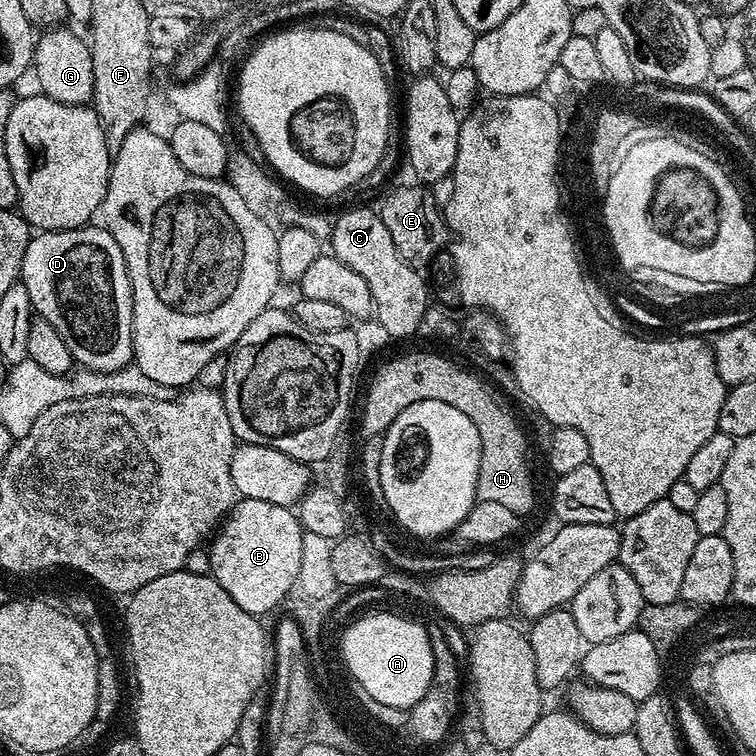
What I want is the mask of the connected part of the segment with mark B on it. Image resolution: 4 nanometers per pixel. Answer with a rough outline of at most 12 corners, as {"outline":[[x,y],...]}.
{"outline":[[239,499],[210,574],[261,617],[297,585],[300,519]]}

